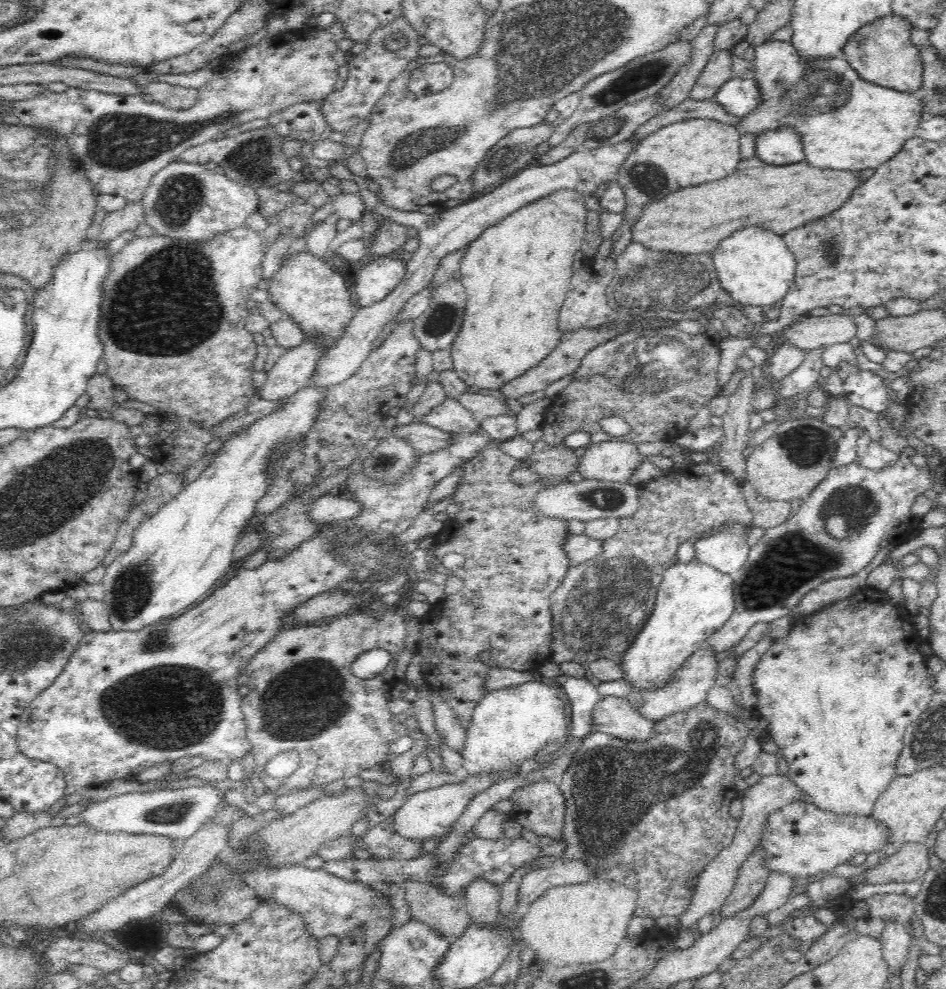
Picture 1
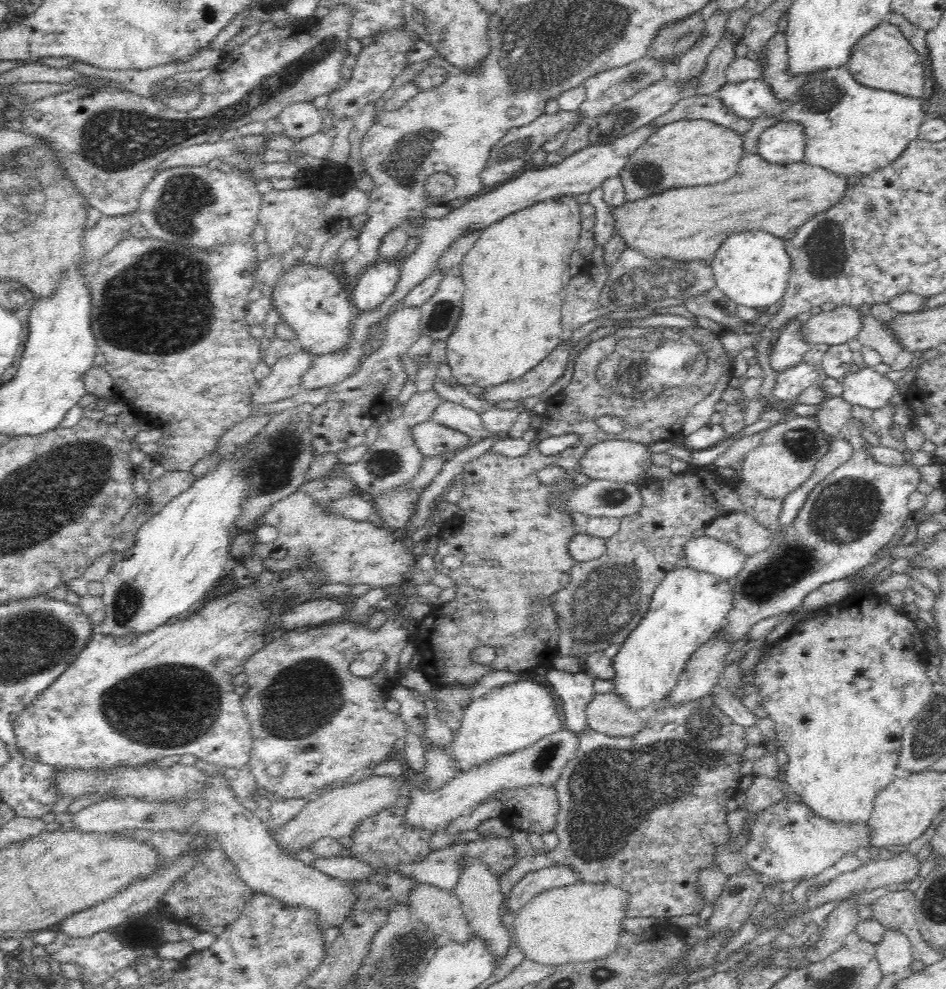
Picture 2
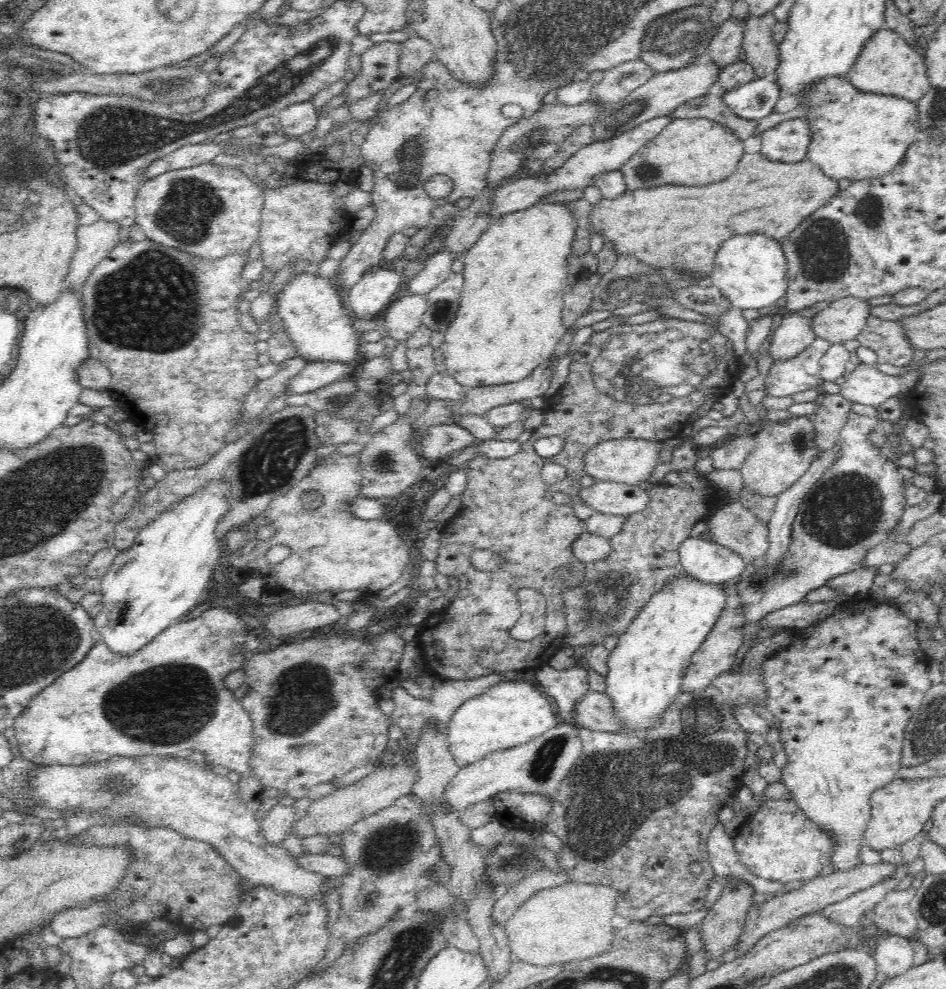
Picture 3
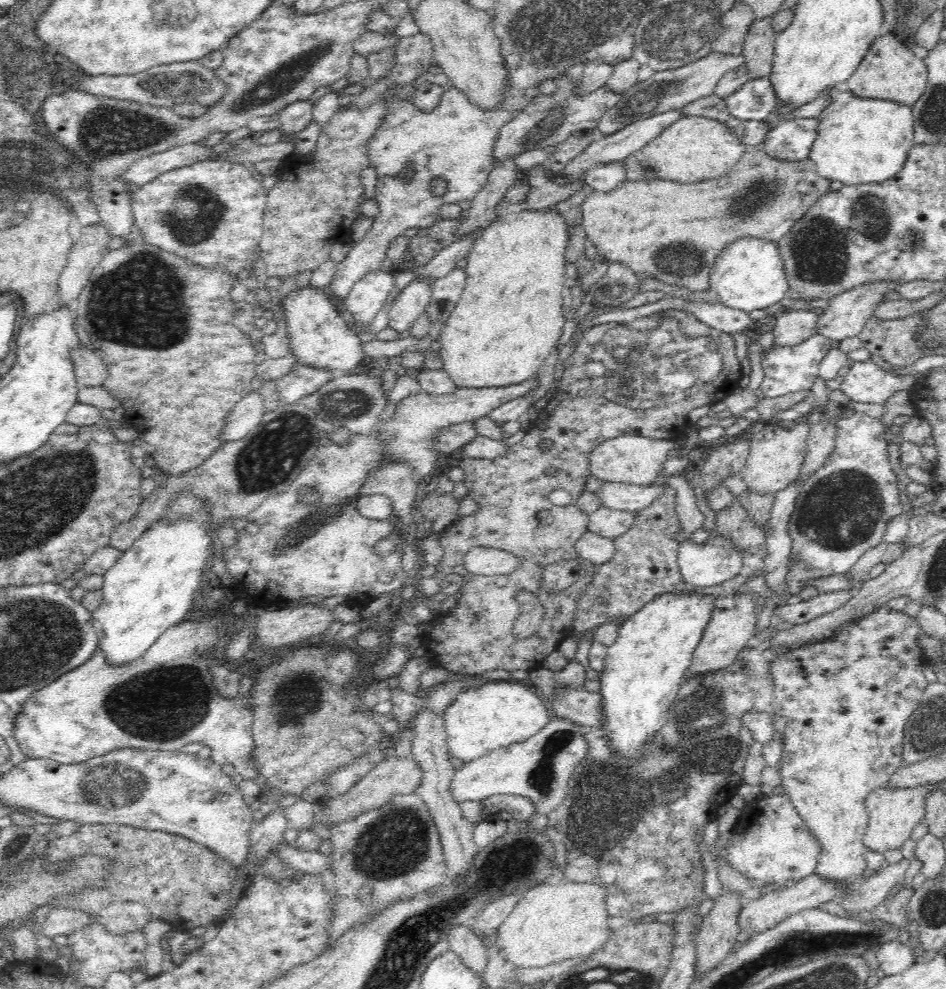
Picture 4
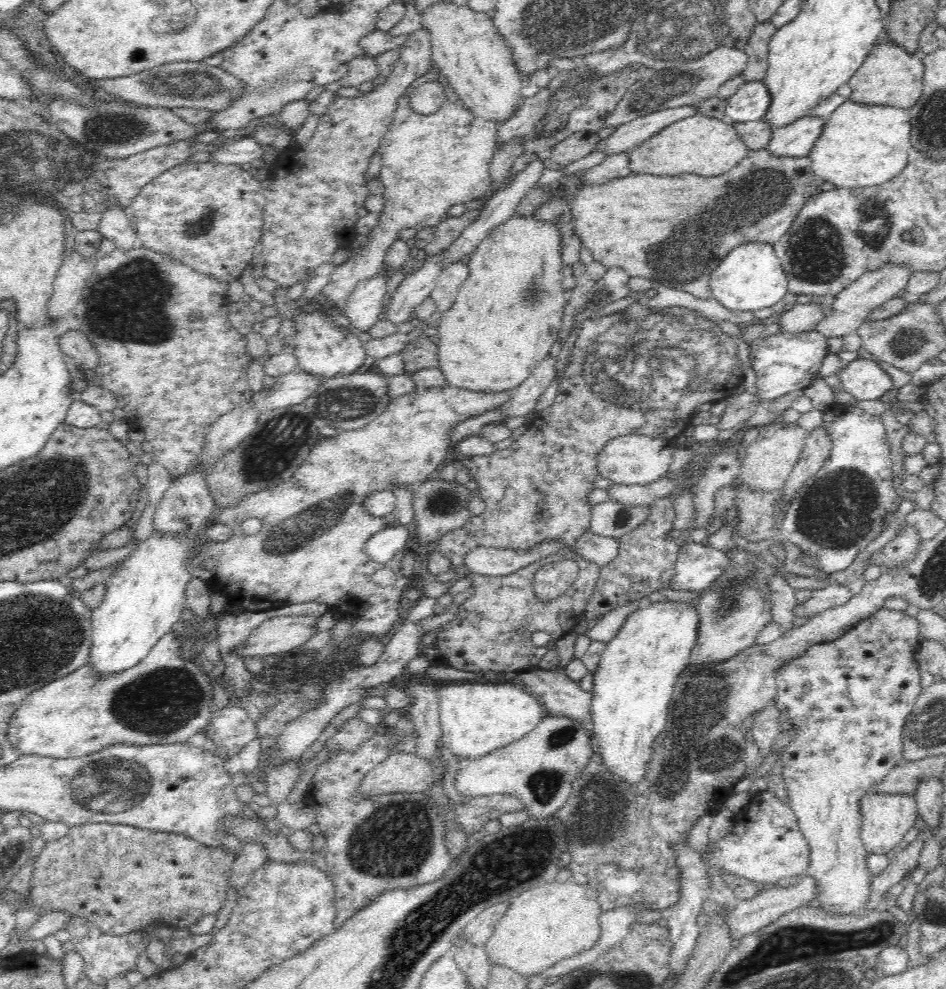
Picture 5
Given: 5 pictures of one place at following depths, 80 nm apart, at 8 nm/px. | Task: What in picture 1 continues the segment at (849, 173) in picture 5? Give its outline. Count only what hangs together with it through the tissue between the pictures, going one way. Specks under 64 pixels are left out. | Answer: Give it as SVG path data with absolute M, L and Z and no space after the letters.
M774 39L773 41L770 40L767 43L755 47L755 56L752 63L754 63L754 78L756 79L756 83L758 83L758 89L760 89L760 103L752 112L746 114L741 124L736 127L741 136L748 133L757 134L758 136L764 131L776 130L776 128L782 128L783 126L795 128L796 133L802 139L805 160L810 162L812 166L850 172L859 172L866 170L866 168L878 168L878 166L884 164L887 160L894 158L902 150L902 146L904 146L906 140L916 137L916 130L921 122L922 114L922 102L919 93L898 92L893 88L884 88L882 85L872 84L870 81L862 80L842 55L834 56L834 58L820 58L820 60L803 60L790 41Z

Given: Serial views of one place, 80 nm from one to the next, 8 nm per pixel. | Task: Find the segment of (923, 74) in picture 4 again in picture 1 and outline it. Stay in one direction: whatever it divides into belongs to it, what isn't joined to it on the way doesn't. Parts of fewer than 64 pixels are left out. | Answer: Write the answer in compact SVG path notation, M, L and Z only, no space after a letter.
M889 15L862 26L844 44L843 56L862 80L893 88L898 92L920 93L923 62L918 47L912 42L913 24L903 16Z

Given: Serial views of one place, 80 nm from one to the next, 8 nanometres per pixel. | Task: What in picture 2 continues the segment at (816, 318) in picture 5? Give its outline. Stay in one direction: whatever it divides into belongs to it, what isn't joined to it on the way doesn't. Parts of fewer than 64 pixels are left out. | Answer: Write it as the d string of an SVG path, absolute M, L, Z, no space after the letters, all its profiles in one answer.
M792 319L782 330L782 334L769 357L770 365L774 371L782 372L786 368L796 366L804 358L804 354L808 352L810 345L805 342L805 337L801 332L803 326L803 323Z

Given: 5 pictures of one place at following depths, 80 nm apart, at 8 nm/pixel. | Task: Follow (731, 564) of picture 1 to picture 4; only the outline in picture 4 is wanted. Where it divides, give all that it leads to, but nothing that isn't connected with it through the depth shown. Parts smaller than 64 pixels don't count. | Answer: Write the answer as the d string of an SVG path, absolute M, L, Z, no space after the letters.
M683 541L679 544L677 563L689 588L722 584L746 571L738 551L712 542Z

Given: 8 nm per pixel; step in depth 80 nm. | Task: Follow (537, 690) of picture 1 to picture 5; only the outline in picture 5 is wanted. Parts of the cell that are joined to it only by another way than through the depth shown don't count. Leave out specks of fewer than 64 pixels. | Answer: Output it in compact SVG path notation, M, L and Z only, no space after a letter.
M454 682L436 687L441 742L454 755L479 759L526 736L546 716L542 701L511 683Z

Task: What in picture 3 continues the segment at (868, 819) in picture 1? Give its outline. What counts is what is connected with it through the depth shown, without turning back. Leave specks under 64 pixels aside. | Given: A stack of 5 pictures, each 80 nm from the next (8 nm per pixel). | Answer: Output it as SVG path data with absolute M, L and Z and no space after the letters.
M791 797L761 801L758 812L736 834L732 840L740 863L759 878L788 886L821 875L836 850L830 833L810 821Z

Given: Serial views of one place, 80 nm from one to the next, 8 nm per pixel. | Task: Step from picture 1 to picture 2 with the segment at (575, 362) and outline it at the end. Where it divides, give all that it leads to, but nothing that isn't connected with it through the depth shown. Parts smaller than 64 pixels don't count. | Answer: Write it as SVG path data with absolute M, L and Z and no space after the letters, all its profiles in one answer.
M564 342L555 352L552 352L543 362L522 378L488 387L478 399L484 399L492 405L506 400L520 401L530 397L538 397L554 384L566 370L569 363L570 350L578 343Z

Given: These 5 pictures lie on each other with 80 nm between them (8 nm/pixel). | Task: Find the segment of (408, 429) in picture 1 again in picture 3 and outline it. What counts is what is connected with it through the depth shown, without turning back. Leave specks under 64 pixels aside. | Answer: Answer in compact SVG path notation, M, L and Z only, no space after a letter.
M452 422L436 424L420 432L419 452L430 462L442 460L445 456L458 452L474 444L476 438L466 428Z

